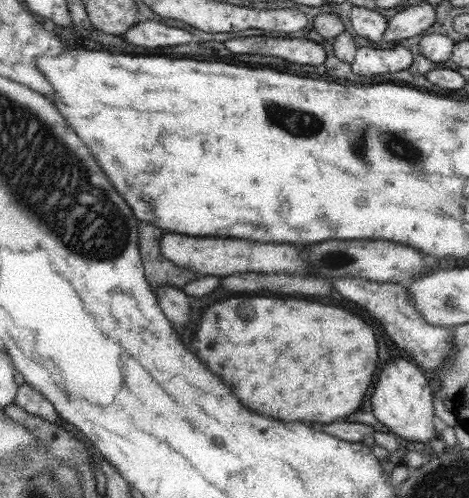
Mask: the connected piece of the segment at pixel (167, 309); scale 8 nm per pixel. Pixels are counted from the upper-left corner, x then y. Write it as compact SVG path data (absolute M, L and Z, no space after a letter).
M160 285L156 287L159 297L159 305L163 313L172 321L176 322L178 328L184 328L184 324L190 322L190 304L188 295L178 287L172 285Z

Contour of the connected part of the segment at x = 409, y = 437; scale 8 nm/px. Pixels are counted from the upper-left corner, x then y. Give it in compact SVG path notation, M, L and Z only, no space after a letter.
M394 358L380 370L372 394L372 410L376 420L386 425L402 443L428 442L434 434L432 390L420 368L404 358Z

